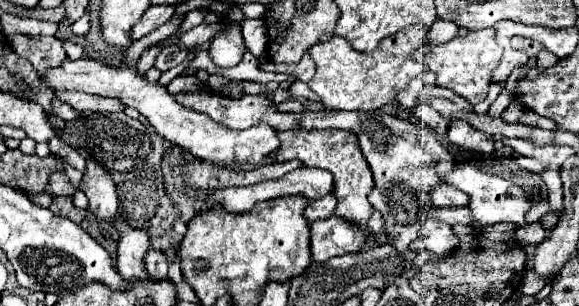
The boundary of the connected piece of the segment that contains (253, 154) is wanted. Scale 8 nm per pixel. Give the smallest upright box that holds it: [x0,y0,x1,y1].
[39,59,281,165]

